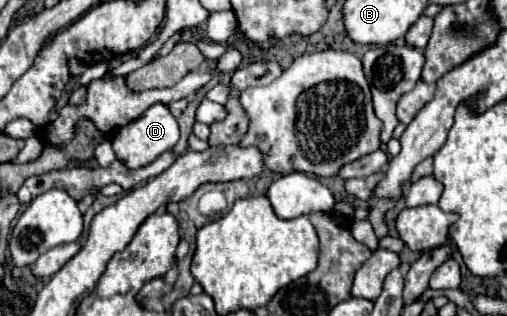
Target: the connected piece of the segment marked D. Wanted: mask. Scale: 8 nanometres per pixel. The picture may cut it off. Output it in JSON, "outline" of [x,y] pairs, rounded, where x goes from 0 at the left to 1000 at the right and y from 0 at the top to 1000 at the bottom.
{"outline":[[[302,329],[274,373],[235,405],[219,456],[223,456],[231,506],[239,506],[254,532],[278,532],[278,525],[298,519],[306,500],[314,500],[314,487],[337,475],[349,443],[353,443],[353,392],[345,367],[337,361],[337,348],[329,348],[325,329]]]}

